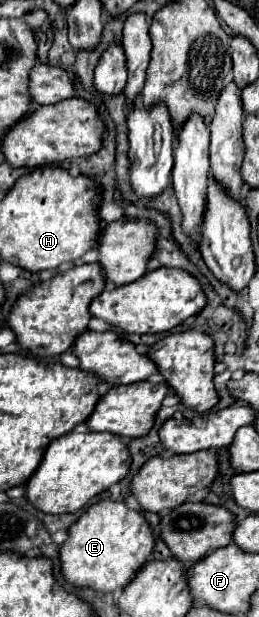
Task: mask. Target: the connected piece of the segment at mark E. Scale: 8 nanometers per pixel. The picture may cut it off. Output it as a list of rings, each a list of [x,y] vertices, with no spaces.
[[[101,500],[69,528],[69,540],[61,546],[61,570],[71,584],[115,592],[117,588],[125,588],[139,568],[149,562],[153,548],[155,534],[137,510],[131,510],[121,500]]]

